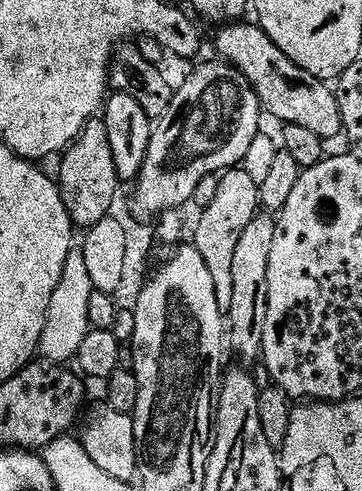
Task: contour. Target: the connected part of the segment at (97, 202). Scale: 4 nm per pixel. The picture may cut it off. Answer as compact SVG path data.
M93 118L80 131L80 135L68 145L60 164L58 183L62 202L77 229L89 230L109 217L108 211L118 189L114 154L110 154L110 142L103 119Z

